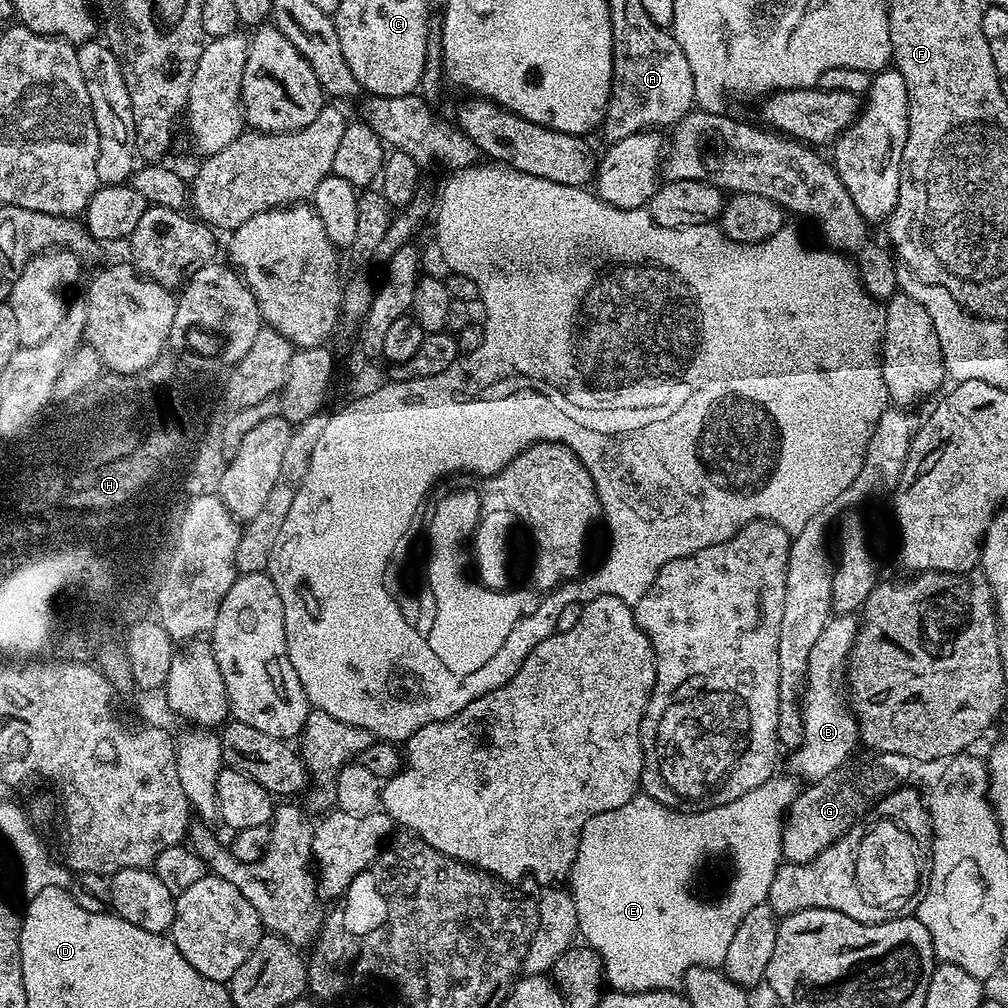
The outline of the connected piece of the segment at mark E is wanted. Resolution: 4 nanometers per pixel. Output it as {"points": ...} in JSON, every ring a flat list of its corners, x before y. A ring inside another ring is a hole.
{"points":[[773,775,771,780,762,782,746,798,746,802,723,804,720,808,703,810,677,810,662,806,654,798,637,794,626,806,618,806,618,810,606,810,602,814,594,814,580,835,578,854,574,858,574,866,570,873,570,891,574,898,578,932,583,943,593,948,604,963,604,979,617,992,648,992,664,989,676,990,683,985,686,970,691,968,720,968,726,958,726,950,738,931,738,922,754,910,754,906,765,903,770,894,770,882,774,882,774,874,782,863,783,824,792,801,802,791,797,777]]}

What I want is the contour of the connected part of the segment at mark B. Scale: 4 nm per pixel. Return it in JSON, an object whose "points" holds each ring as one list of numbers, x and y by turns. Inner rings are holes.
{"points":[[833,615,826,630,822,630,822,635,818,637,818,642,814,642,814,650,810,650,800,697,804,735,802,743,791,753,791,771,801,781,817,782,835,777,839,773,836,771,847,762,848,755,858,748,860,728,842,695,841,685,840,688,836,685,840,680,840,671,845,670,846,661,852,655,857,631,857,621,851,615]]}

